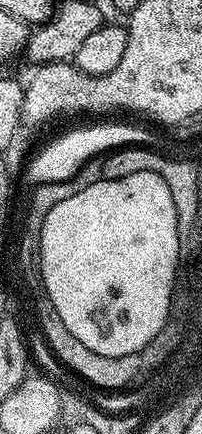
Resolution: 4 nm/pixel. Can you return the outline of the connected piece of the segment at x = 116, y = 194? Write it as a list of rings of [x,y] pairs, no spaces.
[[[133,175],[133,179],[121,177],[119,180],[98,179],[96,183],[87,185],[87,189],[79,189],[75,197],[67,197],[67,201],[59,201],[51,213],[43,221],[41,241],[39,244],[39,266],[41,280],[45,286],[44,298],[51,301],[53,311],[67,325],[77,340],[83,341],[87,349],[95,353],[103,353],[103,357],[120,355],[127,357],[135,353],[136,347],[145,344],[145,339],[153,336],[153,331],[161,328],[161,319],[165,319],[165,306],[169,304],[169,279],[173,279],[173,259],[177,259],[177,231],[173,231],[173,203],[169,203],[169,191],[165,191],[165,183],[157,179],[157,175]]]

